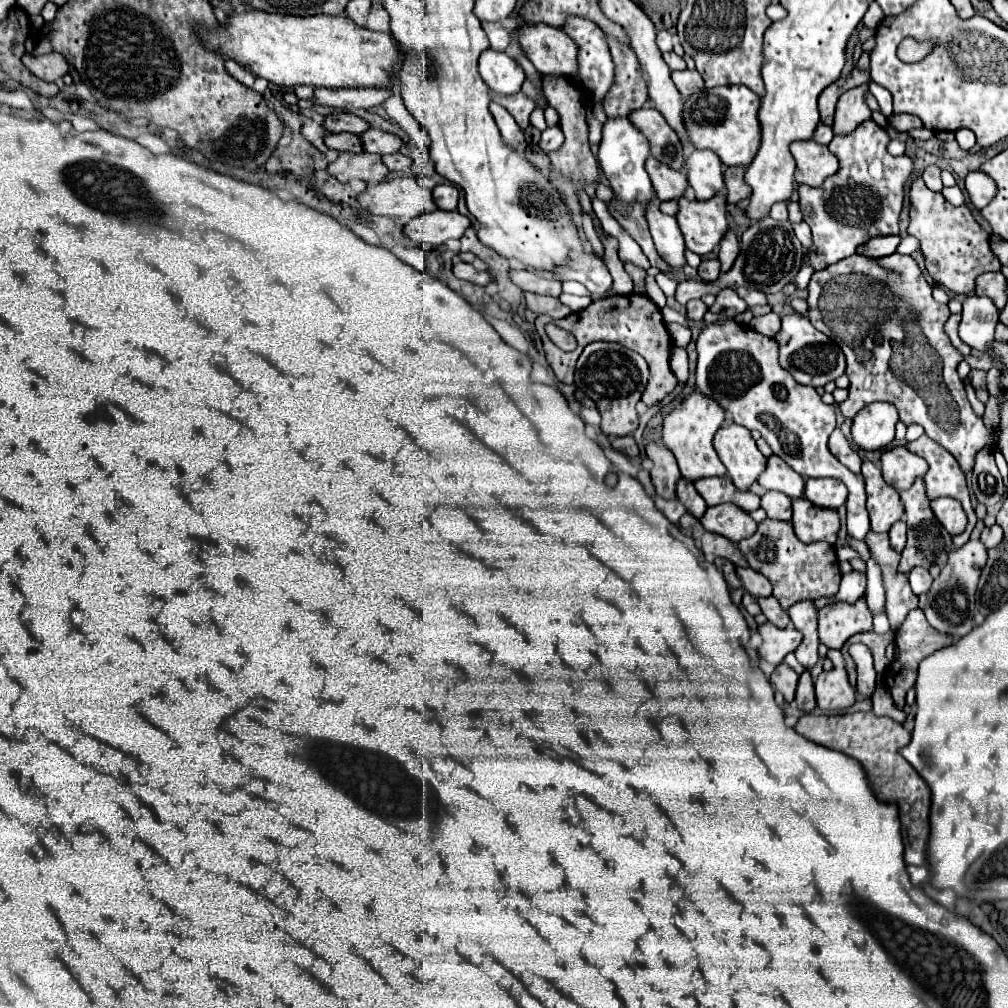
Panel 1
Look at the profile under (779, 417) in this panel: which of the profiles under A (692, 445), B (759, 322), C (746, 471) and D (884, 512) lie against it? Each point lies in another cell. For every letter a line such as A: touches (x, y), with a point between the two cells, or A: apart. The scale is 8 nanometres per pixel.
A: touches (713, 400)
B: touches (759, 331)
C: touches (740, 425)
D: touches (866, 499)

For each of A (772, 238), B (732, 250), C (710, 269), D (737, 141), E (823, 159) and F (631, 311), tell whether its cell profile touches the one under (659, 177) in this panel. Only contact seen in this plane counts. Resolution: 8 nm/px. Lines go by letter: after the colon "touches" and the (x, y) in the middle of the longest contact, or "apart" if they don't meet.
A: apart
B: apart
C: apart
D: apart
E: apart
F: apart

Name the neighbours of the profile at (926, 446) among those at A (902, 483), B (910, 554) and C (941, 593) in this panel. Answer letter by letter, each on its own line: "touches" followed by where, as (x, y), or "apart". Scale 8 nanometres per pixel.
A: touches (919, 458)
B: touches (925, 489)
C: touches (962, 545)

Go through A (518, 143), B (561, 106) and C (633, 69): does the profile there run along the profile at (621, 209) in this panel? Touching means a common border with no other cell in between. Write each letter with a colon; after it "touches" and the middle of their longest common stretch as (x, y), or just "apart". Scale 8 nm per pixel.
A: apart
B: touches (597, 162)
C: touches (617, 116)

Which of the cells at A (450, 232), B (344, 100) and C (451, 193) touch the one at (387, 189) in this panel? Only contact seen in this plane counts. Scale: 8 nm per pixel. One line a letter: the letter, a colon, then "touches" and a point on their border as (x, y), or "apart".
A: touches (423, 213)
B: apart
C: touches (433, 199)

